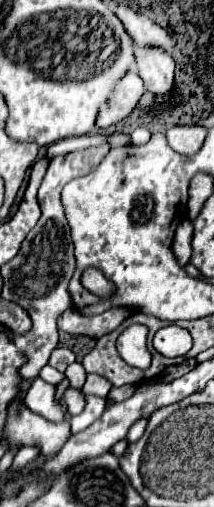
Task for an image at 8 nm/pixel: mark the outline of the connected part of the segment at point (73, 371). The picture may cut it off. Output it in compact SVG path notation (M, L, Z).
M72 363L72 365L66 369L66 377L70 379L72 387L80 391L82 385L84 385L84 379L86 379L86 371L84 371L84 367L82 367L80 363Z

